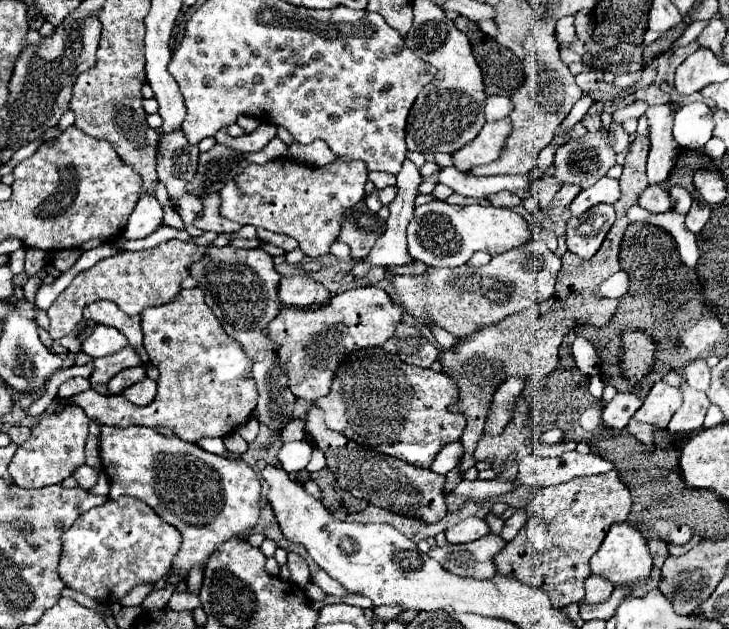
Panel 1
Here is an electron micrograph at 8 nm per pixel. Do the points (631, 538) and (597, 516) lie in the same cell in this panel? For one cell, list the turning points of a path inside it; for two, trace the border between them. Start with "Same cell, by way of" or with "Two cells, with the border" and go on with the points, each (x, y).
Two cells, with the border (592, 576), (590, 568), (591, 557), (597, 553), (599, 547), (603, 544), (609, 529), (615, 523), (626, 522)

